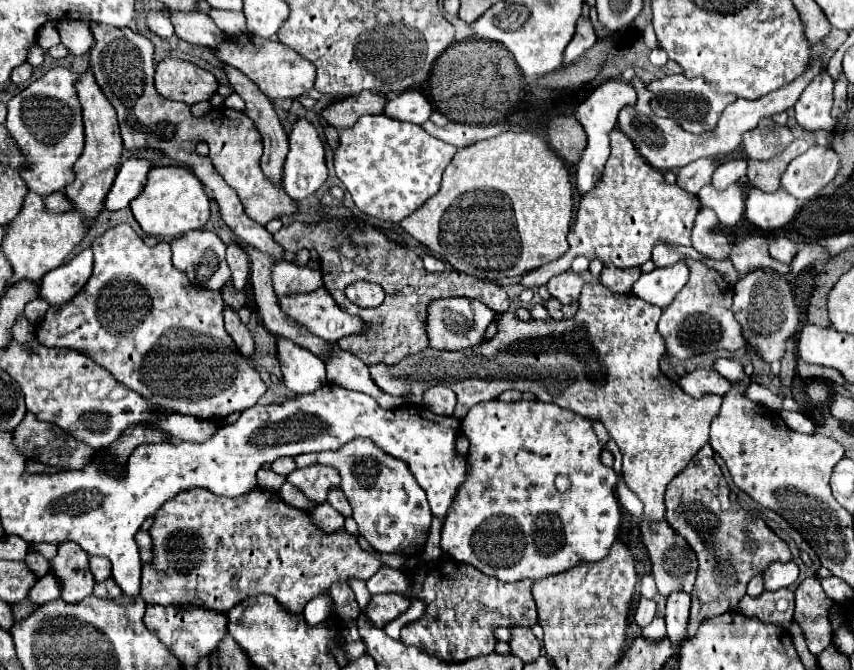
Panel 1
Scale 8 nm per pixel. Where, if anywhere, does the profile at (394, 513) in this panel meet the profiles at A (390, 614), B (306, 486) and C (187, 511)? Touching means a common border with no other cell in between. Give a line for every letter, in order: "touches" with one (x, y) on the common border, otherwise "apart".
A: apart
B: touches (325, 464)
C: touches (391, 553)

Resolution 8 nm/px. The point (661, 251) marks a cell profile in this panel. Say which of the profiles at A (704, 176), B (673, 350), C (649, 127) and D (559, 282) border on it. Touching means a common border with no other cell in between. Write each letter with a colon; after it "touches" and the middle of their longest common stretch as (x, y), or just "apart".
A: apart
B: touches (692, 257)
C: apart
D: apart

